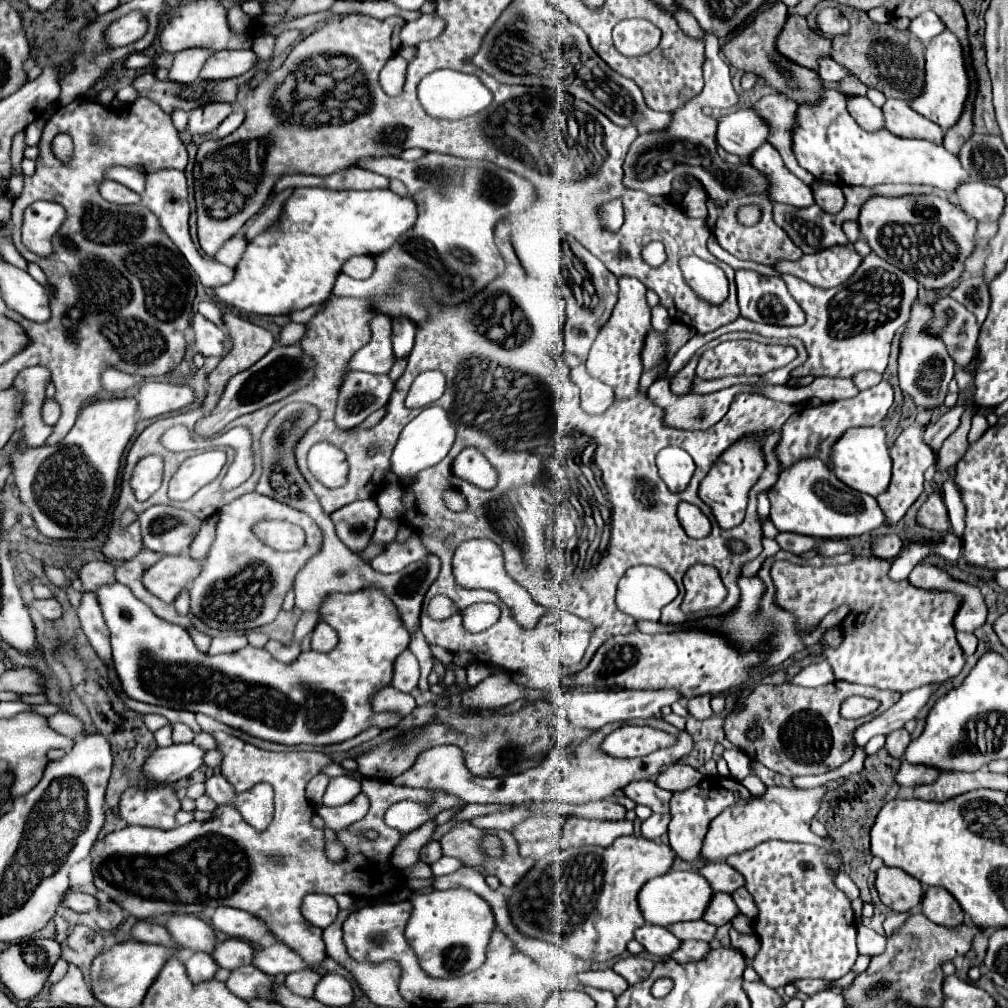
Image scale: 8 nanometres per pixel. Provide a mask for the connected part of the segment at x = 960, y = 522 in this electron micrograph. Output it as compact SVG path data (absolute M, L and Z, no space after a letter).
M948 480L944 484L944 502L948 508L948 518L950 518L950 526L954 530L956 536L962 536L964 532L964 504L960 500L960 490L956 490L954 480Z

